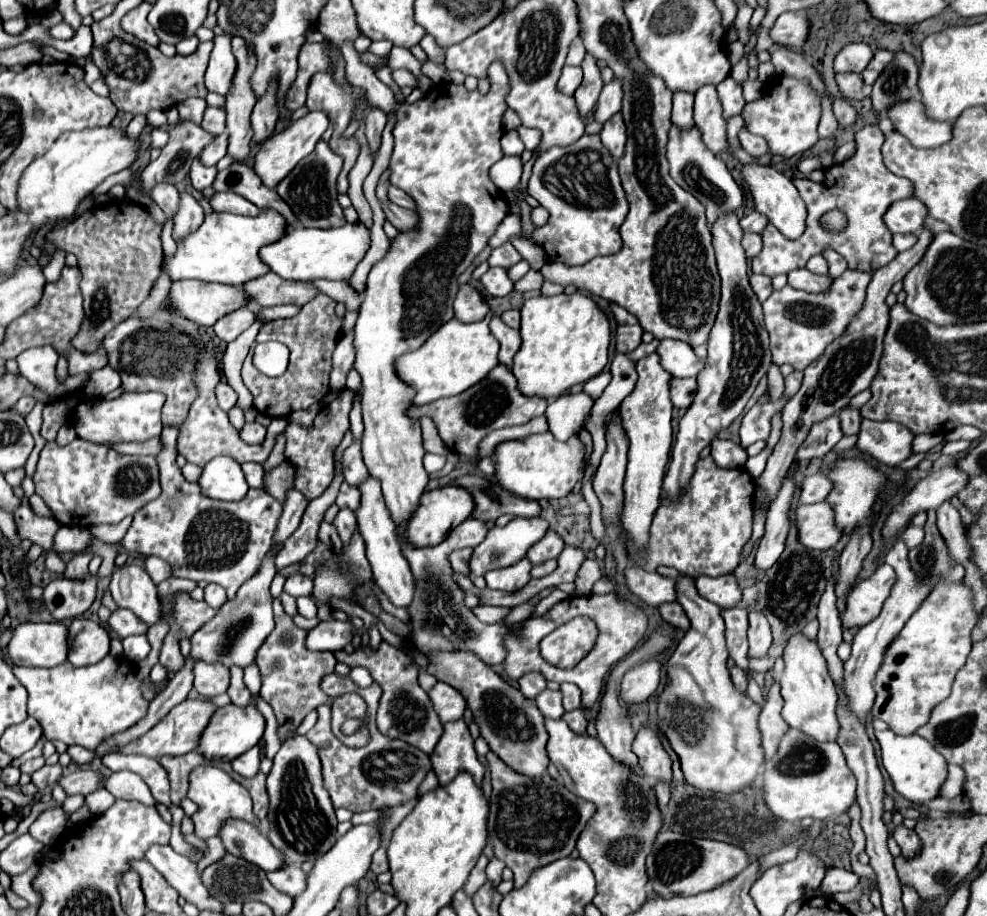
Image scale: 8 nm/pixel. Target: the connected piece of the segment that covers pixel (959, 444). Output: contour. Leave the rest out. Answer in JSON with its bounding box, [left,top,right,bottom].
[941,441,969,455]

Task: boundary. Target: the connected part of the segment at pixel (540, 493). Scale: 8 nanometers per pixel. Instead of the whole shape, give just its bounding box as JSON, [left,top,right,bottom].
[491,433,583,499]

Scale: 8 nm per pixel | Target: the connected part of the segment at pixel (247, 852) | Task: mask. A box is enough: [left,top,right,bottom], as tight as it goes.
[219,819,285,873]

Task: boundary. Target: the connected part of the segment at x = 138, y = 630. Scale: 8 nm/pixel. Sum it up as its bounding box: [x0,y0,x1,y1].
[107,609,145,639]

